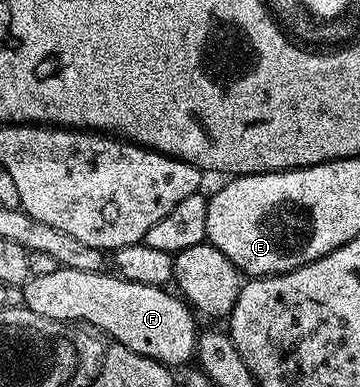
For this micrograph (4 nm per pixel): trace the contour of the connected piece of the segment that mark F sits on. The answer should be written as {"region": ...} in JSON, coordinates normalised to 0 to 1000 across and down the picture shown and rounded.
{"region":[[[158,687],[150,708],[86,716],[64,747],[67,786],[94,801],[94,811],[256,837],[339,884],[339,894],[428,925],[444,941],[519,943],[536,928],[550,866],[547,819],[497,762],[475,765],[456,744],[394,739],[297,700],[242,703]]]}

